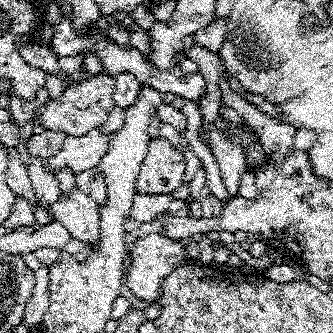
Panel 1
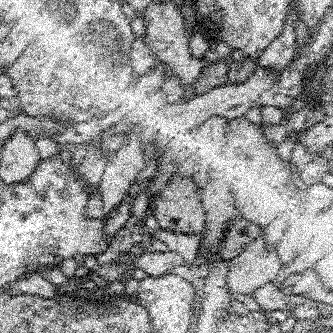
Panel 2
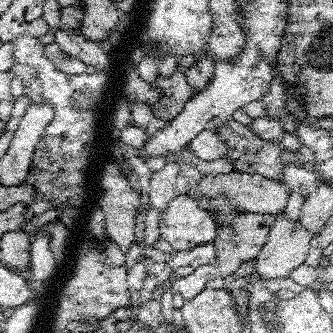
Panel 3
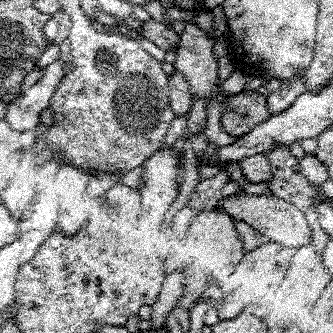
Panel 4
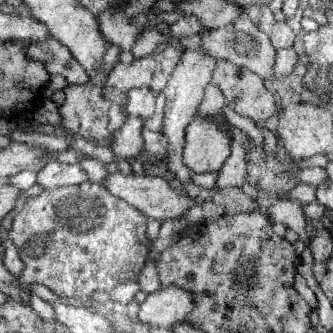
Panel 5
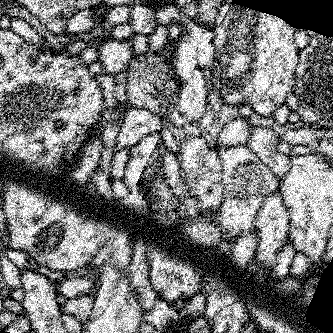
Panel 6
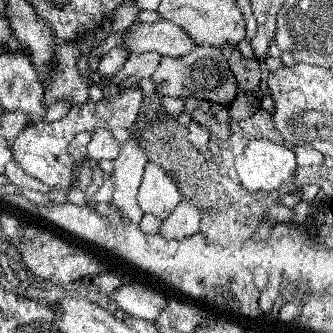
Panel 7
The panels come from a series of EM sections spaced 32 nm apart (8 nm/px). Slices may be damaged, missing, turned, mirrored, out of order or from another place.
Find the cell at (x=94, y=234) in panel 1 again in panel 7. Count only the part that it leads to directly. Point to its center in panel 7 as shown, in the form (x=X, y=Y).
(x=206, y=74)

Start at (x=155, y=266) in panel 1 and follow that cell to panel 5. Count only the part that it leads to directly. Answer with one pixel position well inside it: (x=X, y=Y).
(x=306, y=130)

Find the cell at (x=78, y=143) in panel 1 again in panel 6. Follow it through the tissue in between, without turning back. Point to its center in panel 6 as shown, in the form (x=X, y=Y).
(x=201, y=232)

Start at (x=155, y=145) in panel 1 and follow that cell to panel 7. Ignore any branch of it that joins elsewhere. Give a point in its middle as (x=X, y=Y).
(x=159, y=193)

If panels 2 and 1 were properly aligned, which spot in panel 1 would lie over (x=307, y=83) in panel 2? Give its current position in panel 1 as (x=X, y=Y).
(x=47, y=25)

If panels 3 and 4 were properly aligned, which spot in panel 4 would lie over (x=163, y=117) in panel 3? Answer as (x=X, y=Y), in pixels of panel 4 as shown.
(x=231, y=132)

